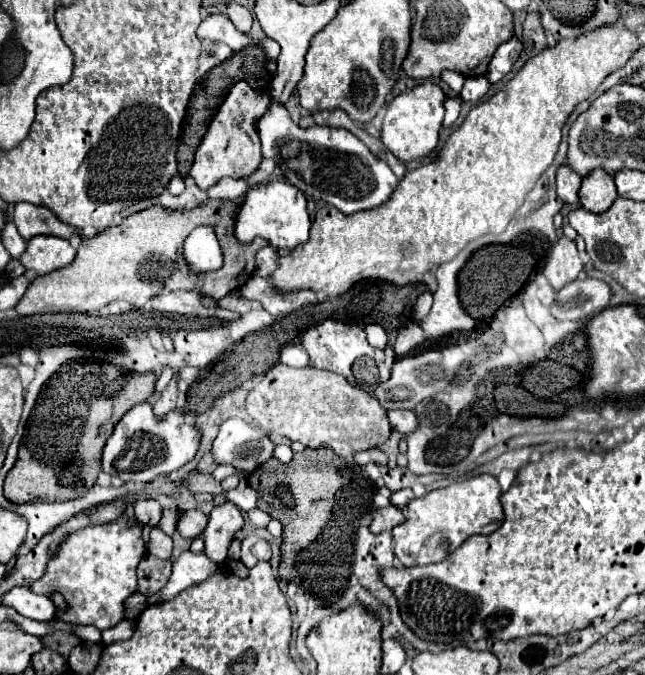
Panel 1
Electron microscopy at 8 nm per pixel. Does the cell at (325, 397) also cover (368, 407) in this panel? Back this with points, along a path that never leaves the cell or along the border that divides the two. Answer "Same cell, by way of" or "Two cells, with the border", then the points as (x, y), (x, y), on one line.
Same cell, by way of (347, 404)

